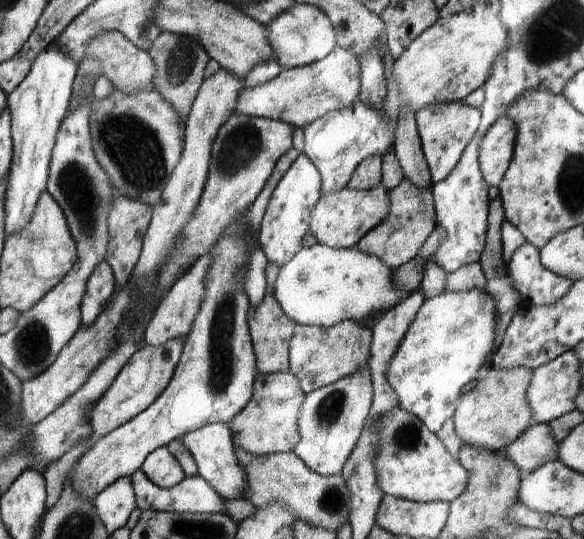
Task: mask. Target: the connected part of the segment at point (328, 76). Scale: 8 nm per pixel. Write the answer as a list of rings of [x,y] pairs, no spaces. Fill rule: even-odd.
[[[337,46],[326,58],[307,66],[283,68],[270,81],[258,86],[244,86],[238,93],[235,114],[278,120],[297,128],[312,125],[318,118],[355,102],[359,95],[359,65],[357,59]]]

